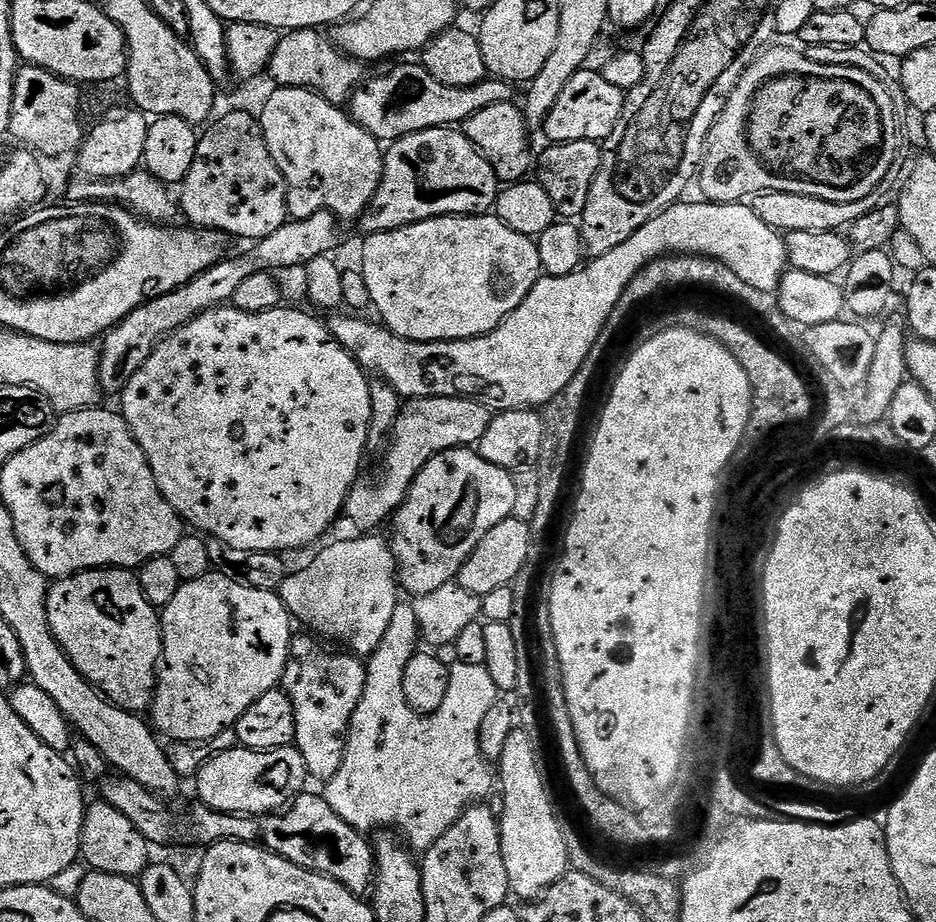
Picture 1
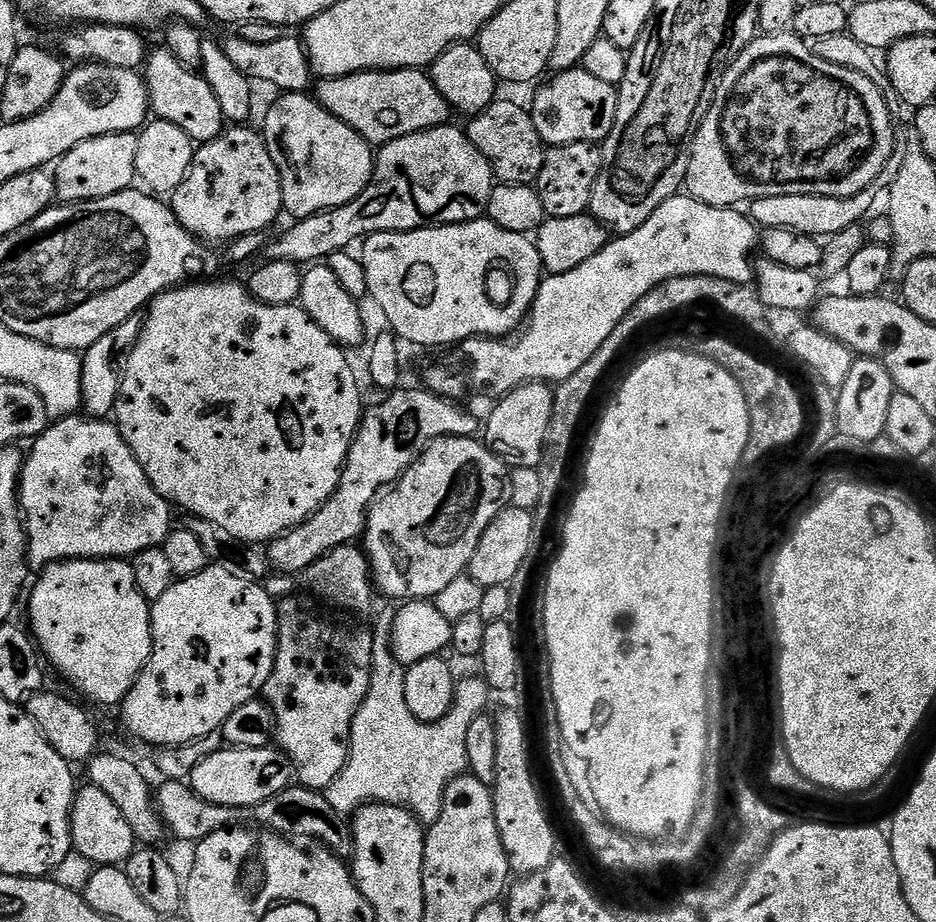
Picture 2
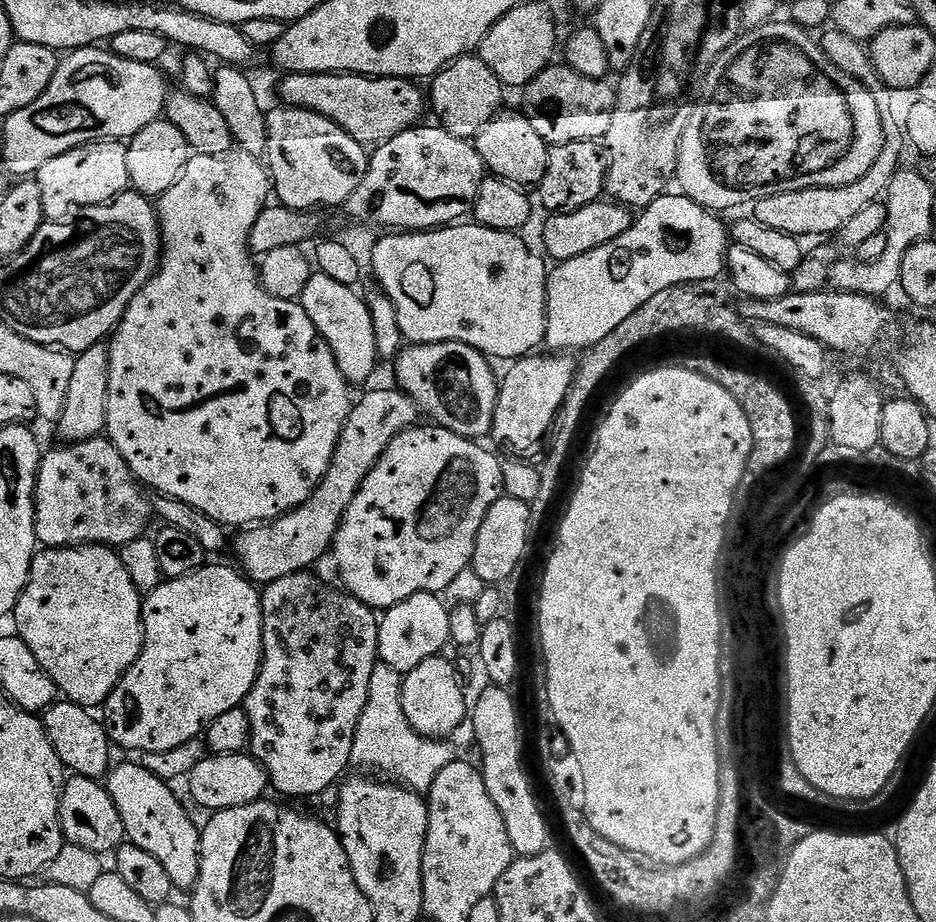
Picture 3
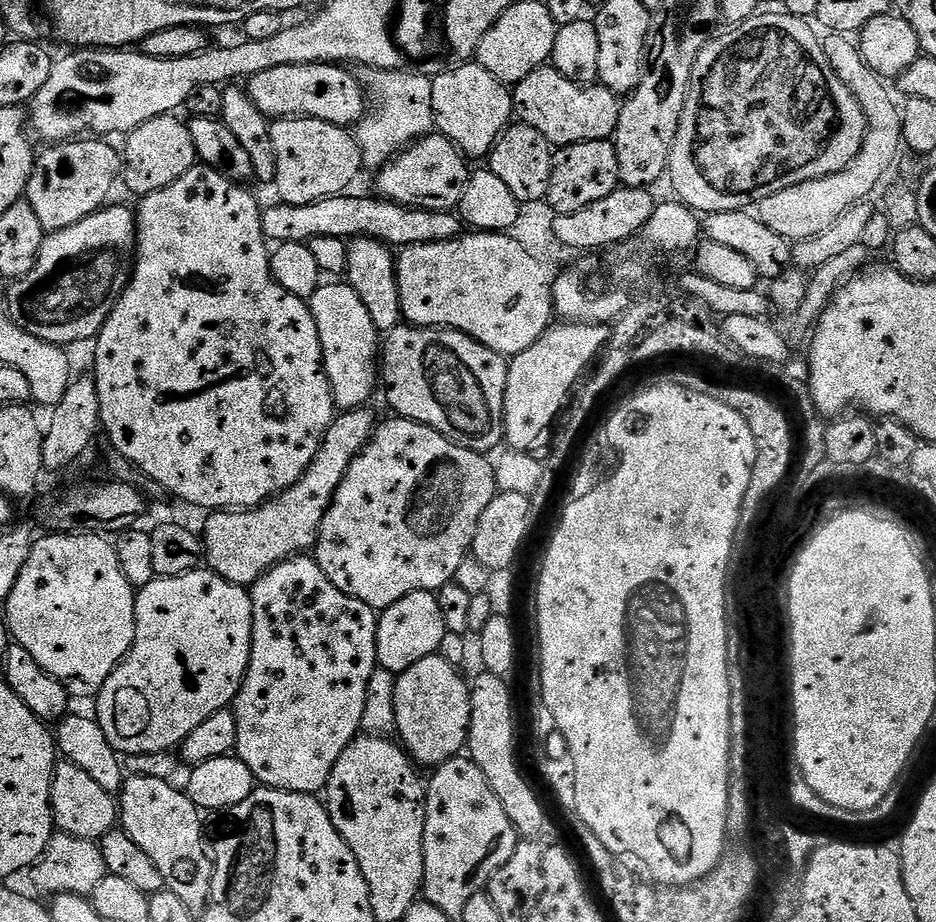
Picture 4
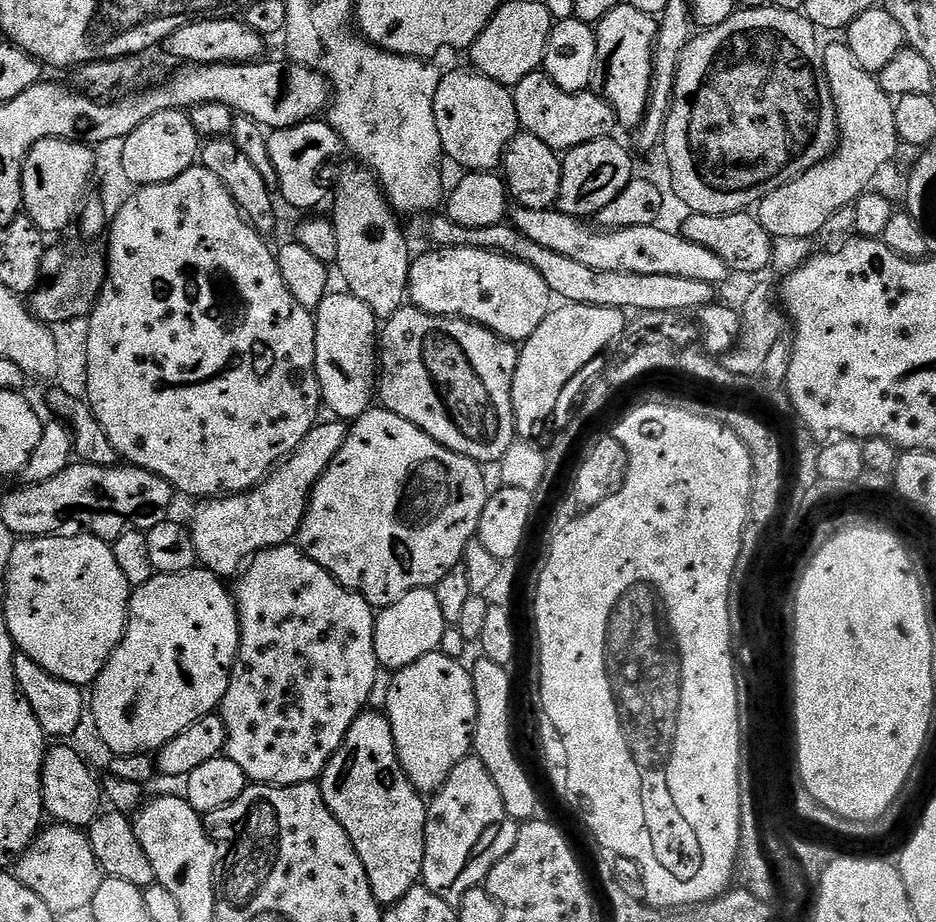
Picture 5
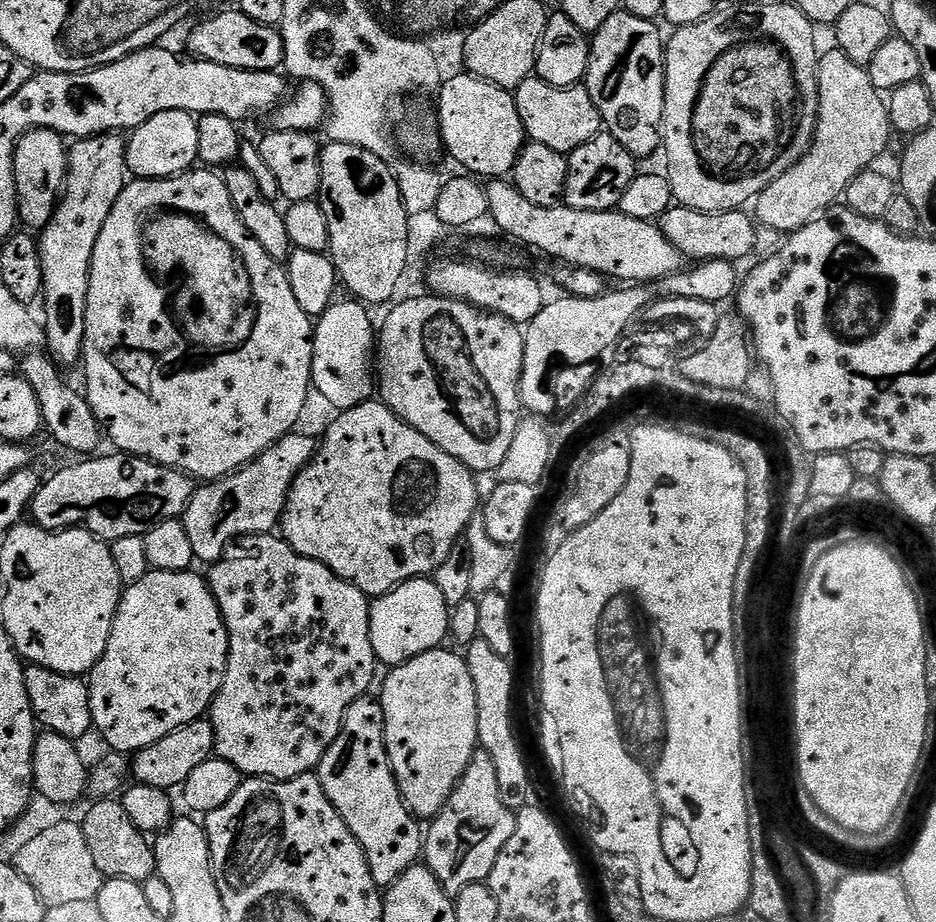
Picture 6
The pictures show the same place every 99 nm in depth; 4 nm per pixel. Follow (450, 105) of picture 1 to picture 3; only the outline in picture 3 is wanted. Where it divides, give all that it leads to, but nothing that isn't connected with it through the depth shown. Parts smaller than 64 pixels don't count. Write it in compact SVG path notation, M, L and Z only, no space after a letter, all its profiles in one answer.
M294 72L283 77L280 96L289 108L305 108L330 118L350 138L365 146L379 146L417 127L426 112L426 96L410 80L393 76L353 76L350 72Z

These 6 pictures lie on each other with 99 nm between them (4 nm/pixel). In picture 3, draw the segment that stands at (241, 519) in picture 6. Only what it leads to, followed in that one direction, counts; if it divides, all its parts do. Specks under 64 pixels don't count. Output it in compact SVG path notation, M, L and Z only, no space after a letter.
M392 388L368 392L361 400L359 397L353 403L334 450L334 458L322 482L305 504L293 512L279 516L277 520L241 531L244 533L237 540L235 537L234 548L236 544L236 556L241 564L239 567L253 584L267 586L278 582L278 578L309 571L313 567L311 564L316 564L323 556L329 555L338 534L338 526L350 502L354 502L354 494L358 494L368 471L379 462L399 432L405 432L419 421L416 419L421 419L419 406L405 392Z

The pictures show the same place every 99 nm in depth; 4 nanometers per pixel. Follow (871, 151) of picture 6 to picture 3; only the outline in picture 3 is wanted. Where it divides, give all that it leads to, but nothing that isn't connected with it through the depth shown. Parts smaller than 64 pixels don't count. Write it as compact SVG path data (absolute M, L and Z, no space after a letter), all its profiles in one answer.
M835 26L821 31L818 43L822 54L835 68L842 70L850 78L860 80L869 90L876 93L878 110L882 118L882 130L884 131L884 145L882 154L878 154L878 162L858 178L858 182L850 182L850 186L838 186L837 188L811 188L810 190L798 190L787 192L777 196L767 196L757 200L754 205L754 219L762 222L762 226L770 226L770 230L782 230L782 234L790 234L797 238L804 236L820 236L816 238L828 238L831 234L839 234L860 211L866 210L866 206L877 203L885 195L890 180L897 171L902 168L900 159L906 149L906 137L901 121L892 113L892 100L878 74L874 70L869 49L863 43L846 34L842 34Z

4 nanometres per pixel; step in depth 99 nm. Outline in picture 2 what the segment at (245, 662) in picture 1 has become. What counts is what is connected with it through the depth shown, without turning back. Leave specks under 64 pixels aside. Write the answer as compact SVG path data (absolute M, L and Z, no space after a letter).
M212 564L204 568L198 574L185 576L177 579L176 583L162 594L152 605L152 653L142 670L142 674L136 679L136 685L126 694L124 703L119 705L118 712L124 719L124 724L128 727L128 732L132 736L137 736L140 740L152 744L156 748L175 746L176 744L189 744L195 740L206 738L212 732L223 729L226 718L238 710L238 706L246 706L246 702L257 699L263 693L266 682L274 670L276 661L276 605L277 601L269 594L267 587L255 579L247 580L238 578L235 574L230 574L218 564Z

